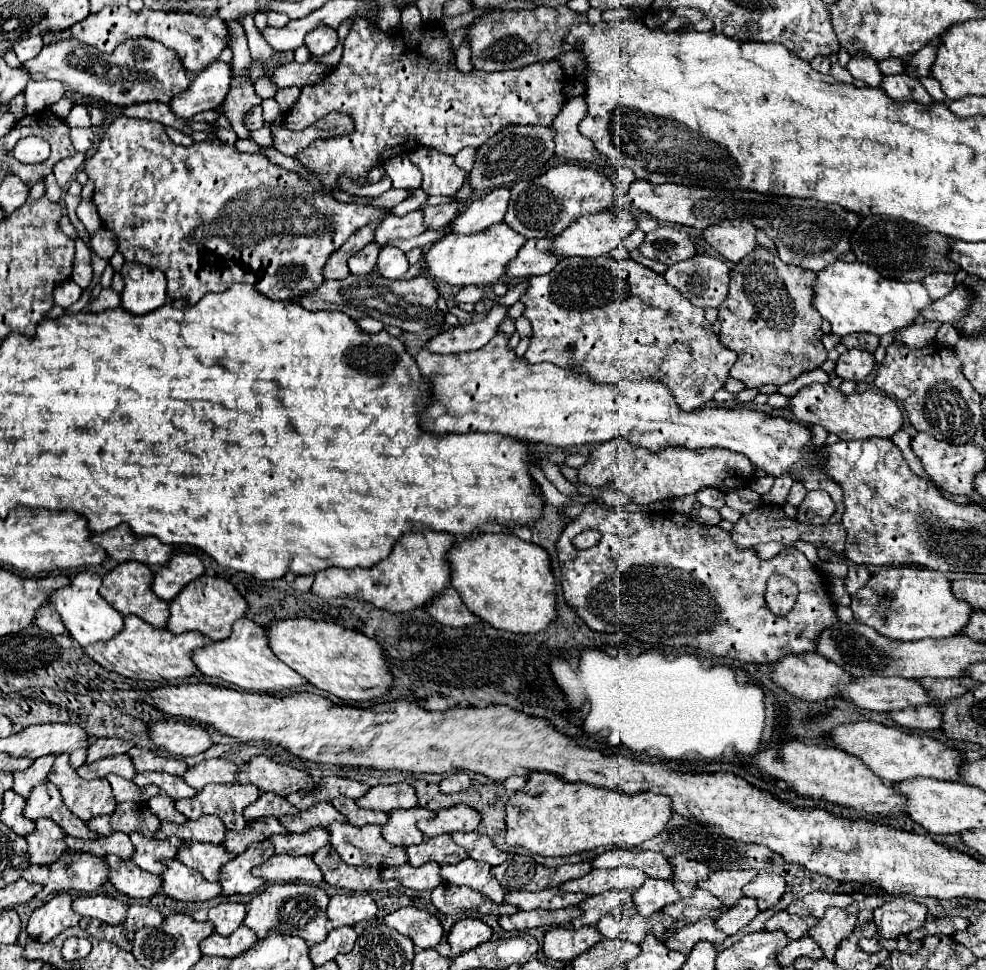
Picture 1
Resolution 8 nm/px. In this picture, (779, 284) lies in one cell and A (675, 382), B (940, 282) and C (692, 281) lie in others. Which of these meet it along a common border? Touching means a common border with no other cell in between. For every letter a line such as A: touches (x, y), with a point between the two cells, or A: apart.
A: touches (731, 349)
B: apart
C: touches (727, 286)

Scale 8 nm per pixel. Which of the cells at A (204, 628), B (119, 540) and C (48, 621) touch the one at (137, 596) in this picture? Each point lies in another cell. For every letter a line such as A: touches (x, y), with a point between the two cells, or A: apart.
A: touches (168, 614)
B: touches (137, 561)
C: apart

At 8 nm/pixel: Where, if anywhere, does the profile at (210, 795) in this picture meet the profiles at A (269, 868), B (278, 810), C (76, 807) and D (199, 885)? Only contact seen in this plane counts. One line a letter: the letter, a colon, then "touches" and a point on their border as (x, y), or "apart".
A: apart
B: touches (248, 805)
C: apart
D: apart

